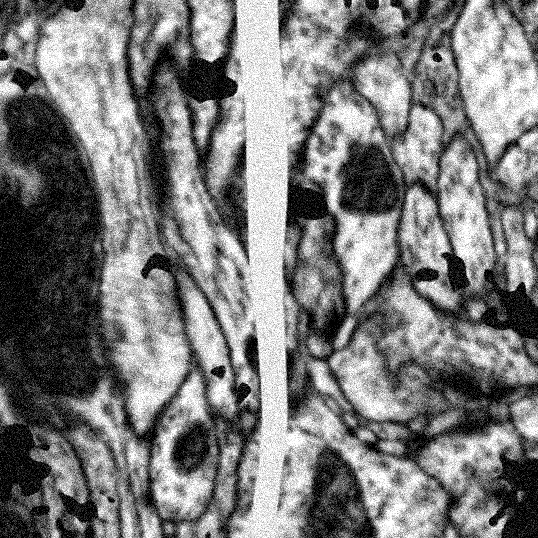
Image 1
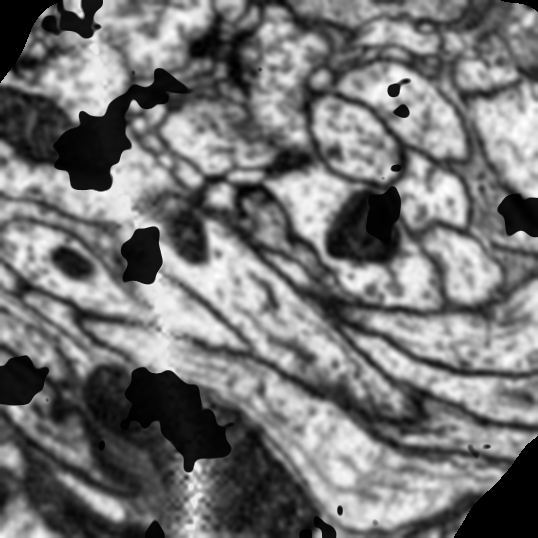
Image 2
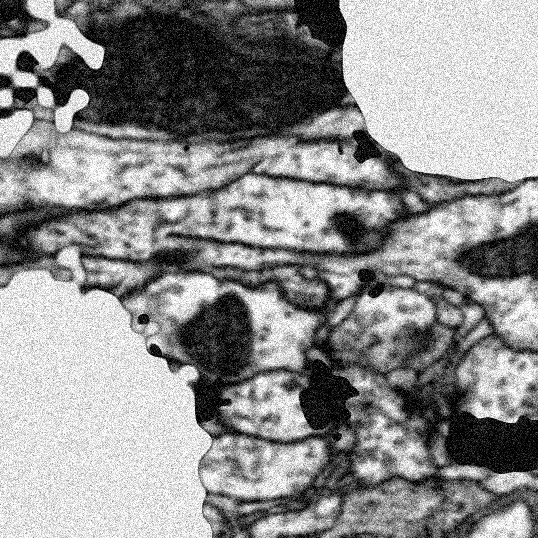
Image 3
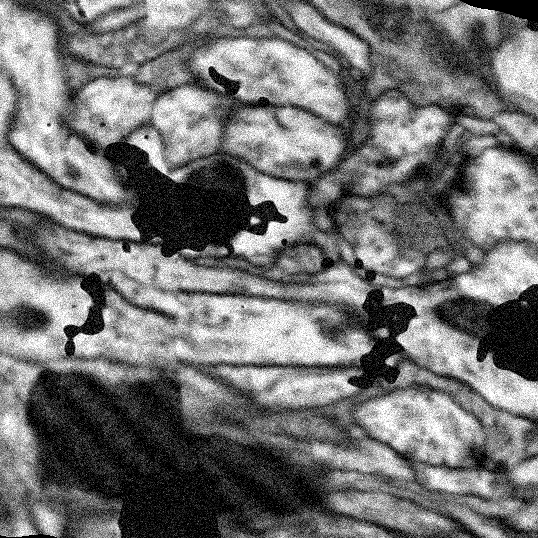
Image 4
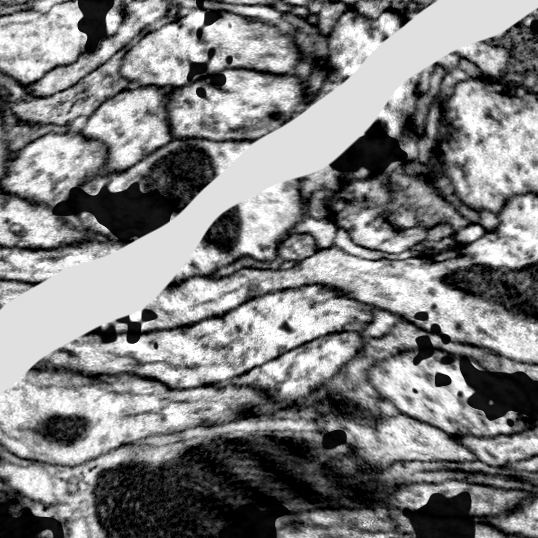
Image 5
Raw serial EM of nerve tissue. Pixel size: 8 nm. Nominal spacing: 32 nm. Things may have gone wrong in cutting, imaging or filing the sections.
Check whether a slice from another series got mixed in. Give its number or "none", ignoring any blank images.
none

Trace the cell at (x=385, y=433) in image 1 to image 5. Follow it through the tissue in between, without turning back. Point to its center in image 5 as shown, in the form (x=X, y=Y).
(x=442, y=230)

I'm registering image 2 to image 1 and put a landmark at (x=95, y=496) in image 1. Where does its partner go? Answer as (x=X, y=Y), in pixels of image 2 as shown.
(x=1, y=336)

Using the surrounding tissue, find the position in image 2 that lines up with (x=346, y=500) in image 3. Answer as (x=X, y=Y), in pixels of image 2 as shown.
(x=357, y=30)

